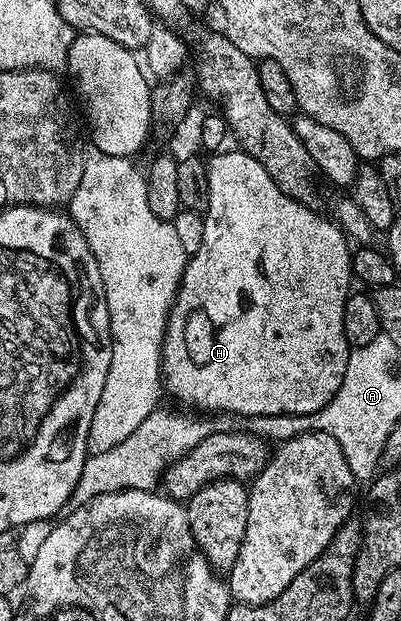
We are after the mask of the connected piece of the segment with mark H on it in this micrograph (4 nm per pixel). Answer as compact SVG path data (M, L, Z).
M223 149L209 156L206 163L208 173L208 205L204 212L206 228L204 241L195 255L189 256L182 280L178 286L178 296L170 310L166 322L166 336L162 342L162 381L167 396L179 399L179 404L202 413L223 411L226 415L311 415L316 413L340 389L344 381L344 369L351 353L350 342L344 337L344 305L352 294L352 272L350 260L352 247L347 236L342 234L337 222L325 219L313 211L313 206L299 203L291 195L286 195L272 181L272 177L256 161L241 149Z

